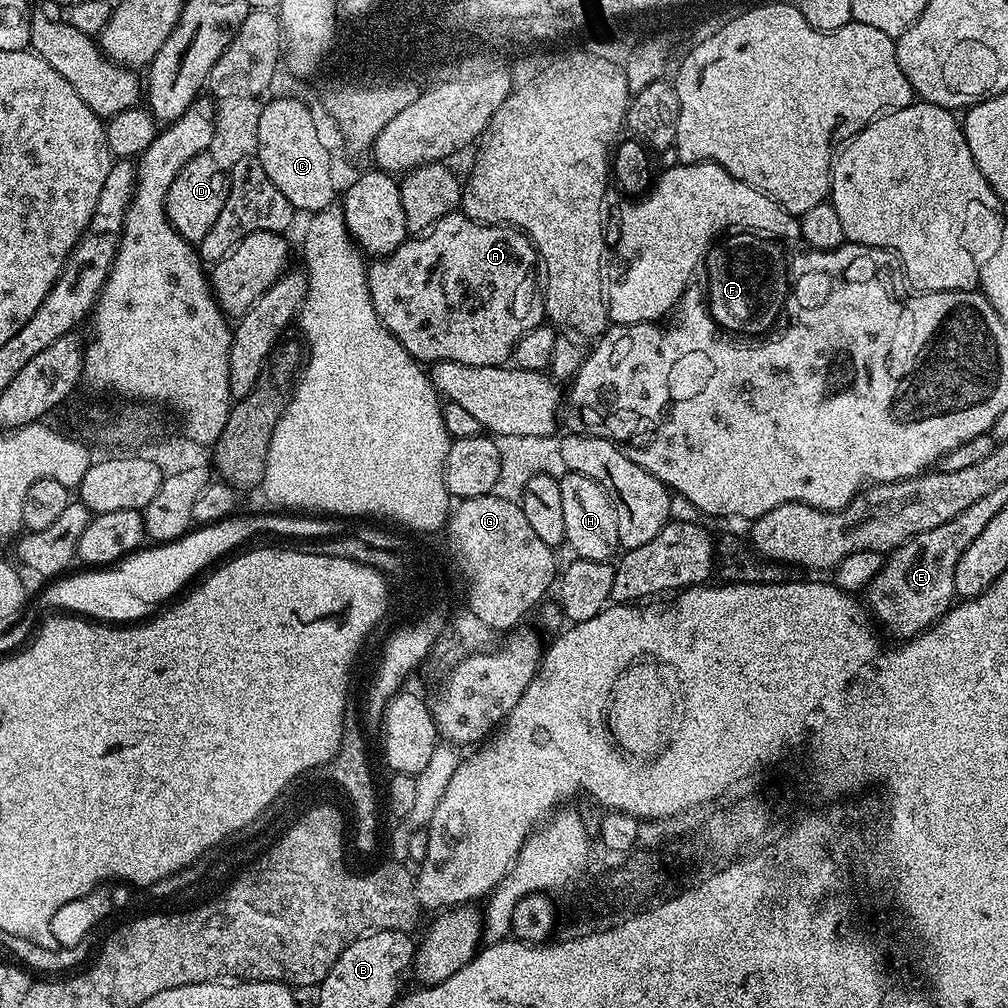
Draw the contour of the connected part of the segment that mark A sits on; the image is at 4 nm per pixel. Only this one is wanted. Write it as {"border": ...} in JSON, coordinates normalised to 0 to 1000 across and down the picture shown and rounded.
{"border":[[[452,210],[442,212],[424,230],[414,233],[412,236],[403,237],[386,254],[370,257],[364,263],[365,287],[369,303],[375,315],[387,327],[387,331],[391,331],[391,335],[395,335],[395,339],[399,339],[399,343],[411,356],[422,362],[428,363],[435,359],[458,359],[462,363],[500,363],[508,357],[508,349],[518,335],[518,331],[530,327],[542,317],[538,278],[534,273],[534,251],[528,243],[527,237],[521,234],[519,229],[495,222],[473,222],[472,219],[463,216],[457,217],[457,222],[452,223],[453,216]]]}

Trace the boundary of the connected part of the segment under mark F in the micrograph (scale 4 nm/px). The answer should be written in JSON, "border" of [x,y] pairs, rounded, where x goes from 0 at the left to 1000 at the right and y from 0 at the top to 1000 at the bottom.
{"border":[[[732,230],[719,233],[702,247],[700,297],[703,313],[713,324],[729,332],[750,335],[771,320],[770,315],[773,312],[775,314],[784,289],[784,258],[781,253],[778,255],[778,246],[769,236]]]}

